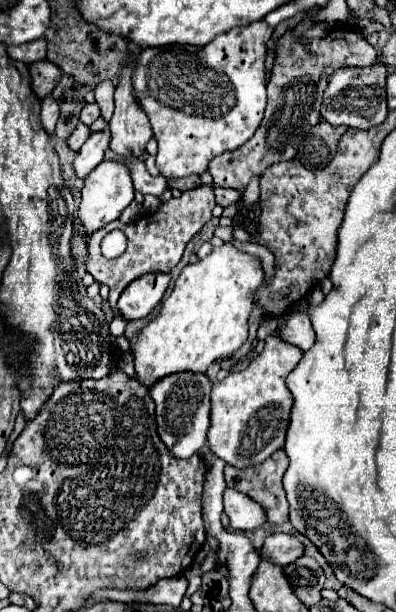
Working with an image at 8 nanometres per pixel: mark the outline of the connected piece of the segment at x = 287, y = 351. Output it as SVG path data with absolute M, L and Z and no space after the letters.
M274 334L266 338L264 350L244 370L232 372L228 378L212 386L208 446L214 456L230 466L248 468L264 462L272 452L284 446L292 408L292 396L284 380L300 358L300 348L282 342L280 336Z

